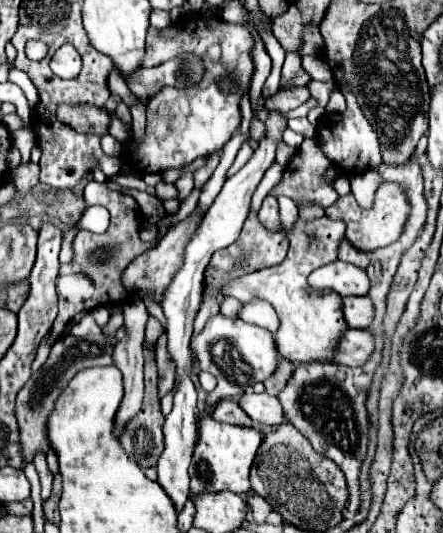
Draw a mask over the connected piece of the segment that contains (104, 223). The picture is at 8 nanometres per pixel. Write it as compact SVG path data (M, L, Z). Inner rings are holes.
M100 206L89 207L83 214L78 228L87 229L93 233L102 234L106 232L110 223L108 210Z

